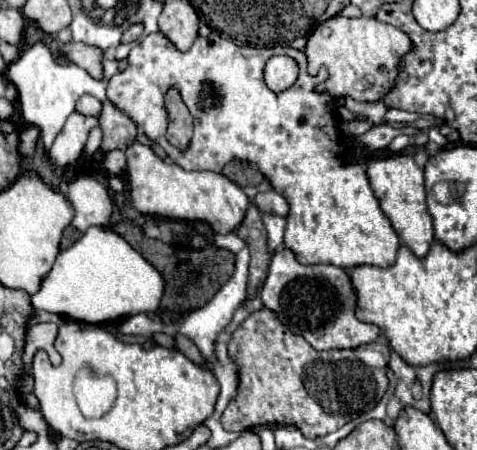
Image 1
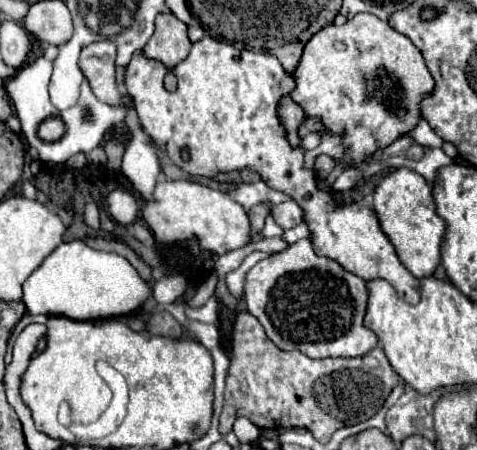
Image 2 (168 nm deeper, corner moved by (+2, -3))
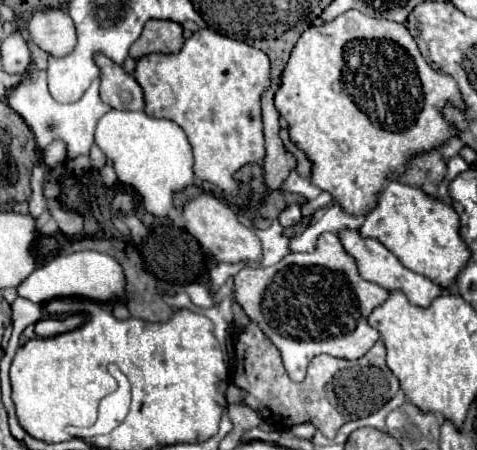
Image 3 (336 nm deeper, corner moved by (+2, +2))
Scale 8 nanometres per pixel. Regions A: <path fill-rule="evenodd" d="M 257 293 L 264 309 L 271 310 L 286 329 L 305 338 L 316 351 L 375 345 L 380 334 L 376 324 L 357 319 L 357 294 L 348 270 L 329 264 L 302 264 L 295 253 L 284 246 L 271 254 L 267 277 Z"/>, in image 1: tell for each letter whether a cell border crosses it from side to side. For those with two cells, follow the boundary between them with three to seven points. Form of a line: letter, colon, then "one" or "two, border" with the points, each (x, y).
A: one

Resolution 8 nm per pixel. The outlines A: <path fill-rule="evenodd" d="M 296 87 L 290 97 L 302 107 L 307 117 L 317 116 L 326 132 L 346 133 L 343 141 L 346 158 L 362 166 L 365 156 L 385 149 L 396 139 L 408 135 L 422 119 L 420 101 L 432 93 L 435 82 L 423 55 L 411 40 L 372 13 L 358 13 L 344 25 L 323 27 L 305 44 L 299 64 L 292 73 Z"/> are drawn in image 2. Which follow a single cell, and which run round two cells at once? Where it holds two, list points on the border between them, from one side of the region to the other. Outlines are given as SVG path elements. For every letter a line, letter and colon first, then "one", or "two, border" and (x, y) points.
A: one

